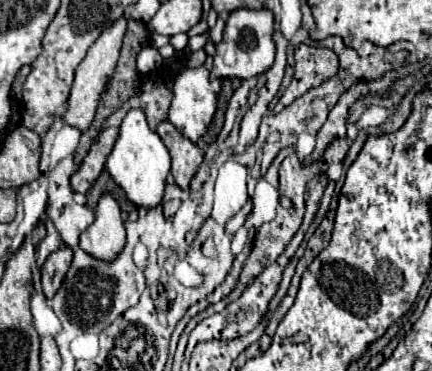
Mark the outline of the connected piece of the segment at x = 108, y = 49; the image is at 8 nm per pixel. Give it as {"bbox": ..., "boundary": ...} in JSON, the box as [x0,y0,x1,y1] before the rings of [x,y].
{"bbox":[63,17,127,133],"boundary":[[[123,17],[123,19],[115,21],[113,27],[103,31],[101,37],[89,47],[87,57],[79,63],[79,67],[75,71],[75,81],[73,81],[69,99],[67,99],[67,111],[65,111],[63,119],[65,119],[67,125],[79,129],[81,133],[85,133],[85,129],[89,129],[89,125],[91,125],[91,121],[95,117],[99,97],[101,97],[101,93],[105,89],[107,77],[113,75],[113,69],[115,69],[115,63],[117,63],[117,57],[119,57],[119,51],[121,51],[121,41],[125,37],[125,29],[127,29],[127,21]]]}

